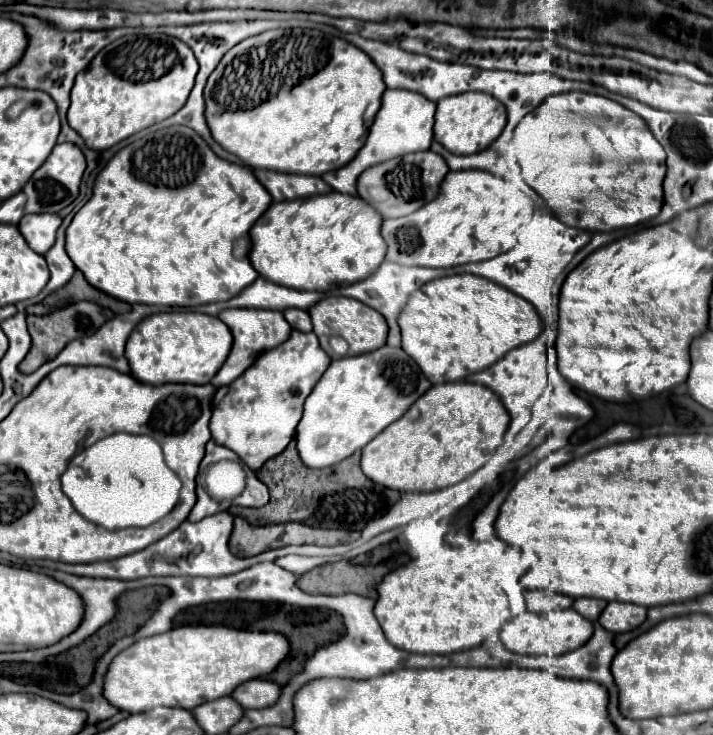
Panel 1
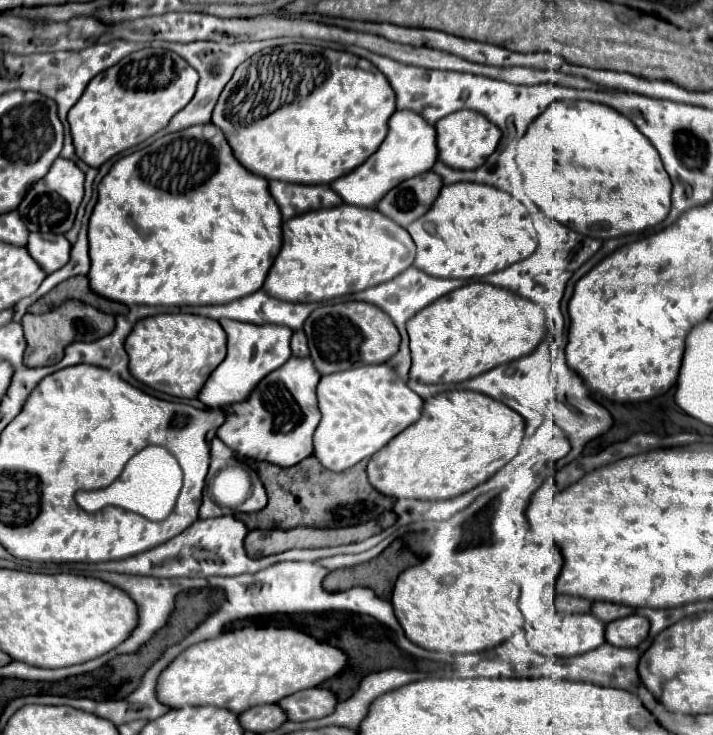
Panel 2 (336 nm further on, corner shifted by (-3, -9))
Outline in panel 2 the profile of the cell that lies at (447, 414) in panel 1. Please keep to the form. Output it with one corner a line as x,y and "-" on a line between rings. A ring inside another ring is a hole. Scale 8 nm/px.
446,391
424,401
424,413
416,425
396,435
376,457
368,461
368,479
374,489
388,497
406,499
452,499
488,481
516,453
524,437
524,419
504,403
476,391

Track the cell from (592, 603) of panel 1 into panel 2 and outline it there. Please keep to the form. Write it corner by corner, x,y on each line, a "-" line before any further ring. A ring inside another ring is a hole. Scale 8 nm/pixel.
596,601
596,603
592,605
592,613
594,613
596,617
600,617
600,621
610,623
610,621
616,621
616,619
620,619
620,617
628,617
628,615
632,615
634,609
628,607
628,605

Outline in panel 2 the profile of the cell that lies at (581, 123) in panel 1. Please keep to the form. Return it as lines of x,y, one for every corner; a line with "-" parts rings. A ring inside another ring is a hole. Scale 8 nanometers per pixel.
554,101
532,121
516,151
526,195
548,217
584,235
638,233
662,223
670,211
672,183
660,155
628,117
608,105

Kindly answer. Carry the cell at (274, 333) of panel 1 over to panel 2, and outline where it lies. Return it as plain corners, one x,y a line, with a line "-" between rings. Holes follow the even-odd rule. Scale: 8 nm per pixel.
228,319
220,321
220,325
228,335
228,355
226,355
224,363
220,363
214,369
214,373
208,377
204,389
198,395
198,399
212,409
232,405
232,403
240,403
240,401
248,399
252,389
268,373
282,367
292,357
292,353
290,353
292,331
288,327
248,325
248,323
240,323
240,321
228,321

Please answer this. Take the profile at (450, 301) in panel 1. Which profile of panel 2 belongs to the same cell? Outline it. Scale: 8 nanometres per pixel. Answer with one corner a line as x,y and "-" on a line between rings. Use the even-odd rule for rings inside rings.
468,283
432,305
424,307
416,317
408,321
408,335
410,335
410,351
412,351
412,369
410,379
420,383
460,383
472,379
484,371
494,369
496,365
520,359
536,349
536,345
546,335
546,324
562,324
564,333
564,318
560,305
556,305
556,323
548,321
546,309
532,303
524,297
516,297
516,293
508,293
506,289
496,289
488,283

